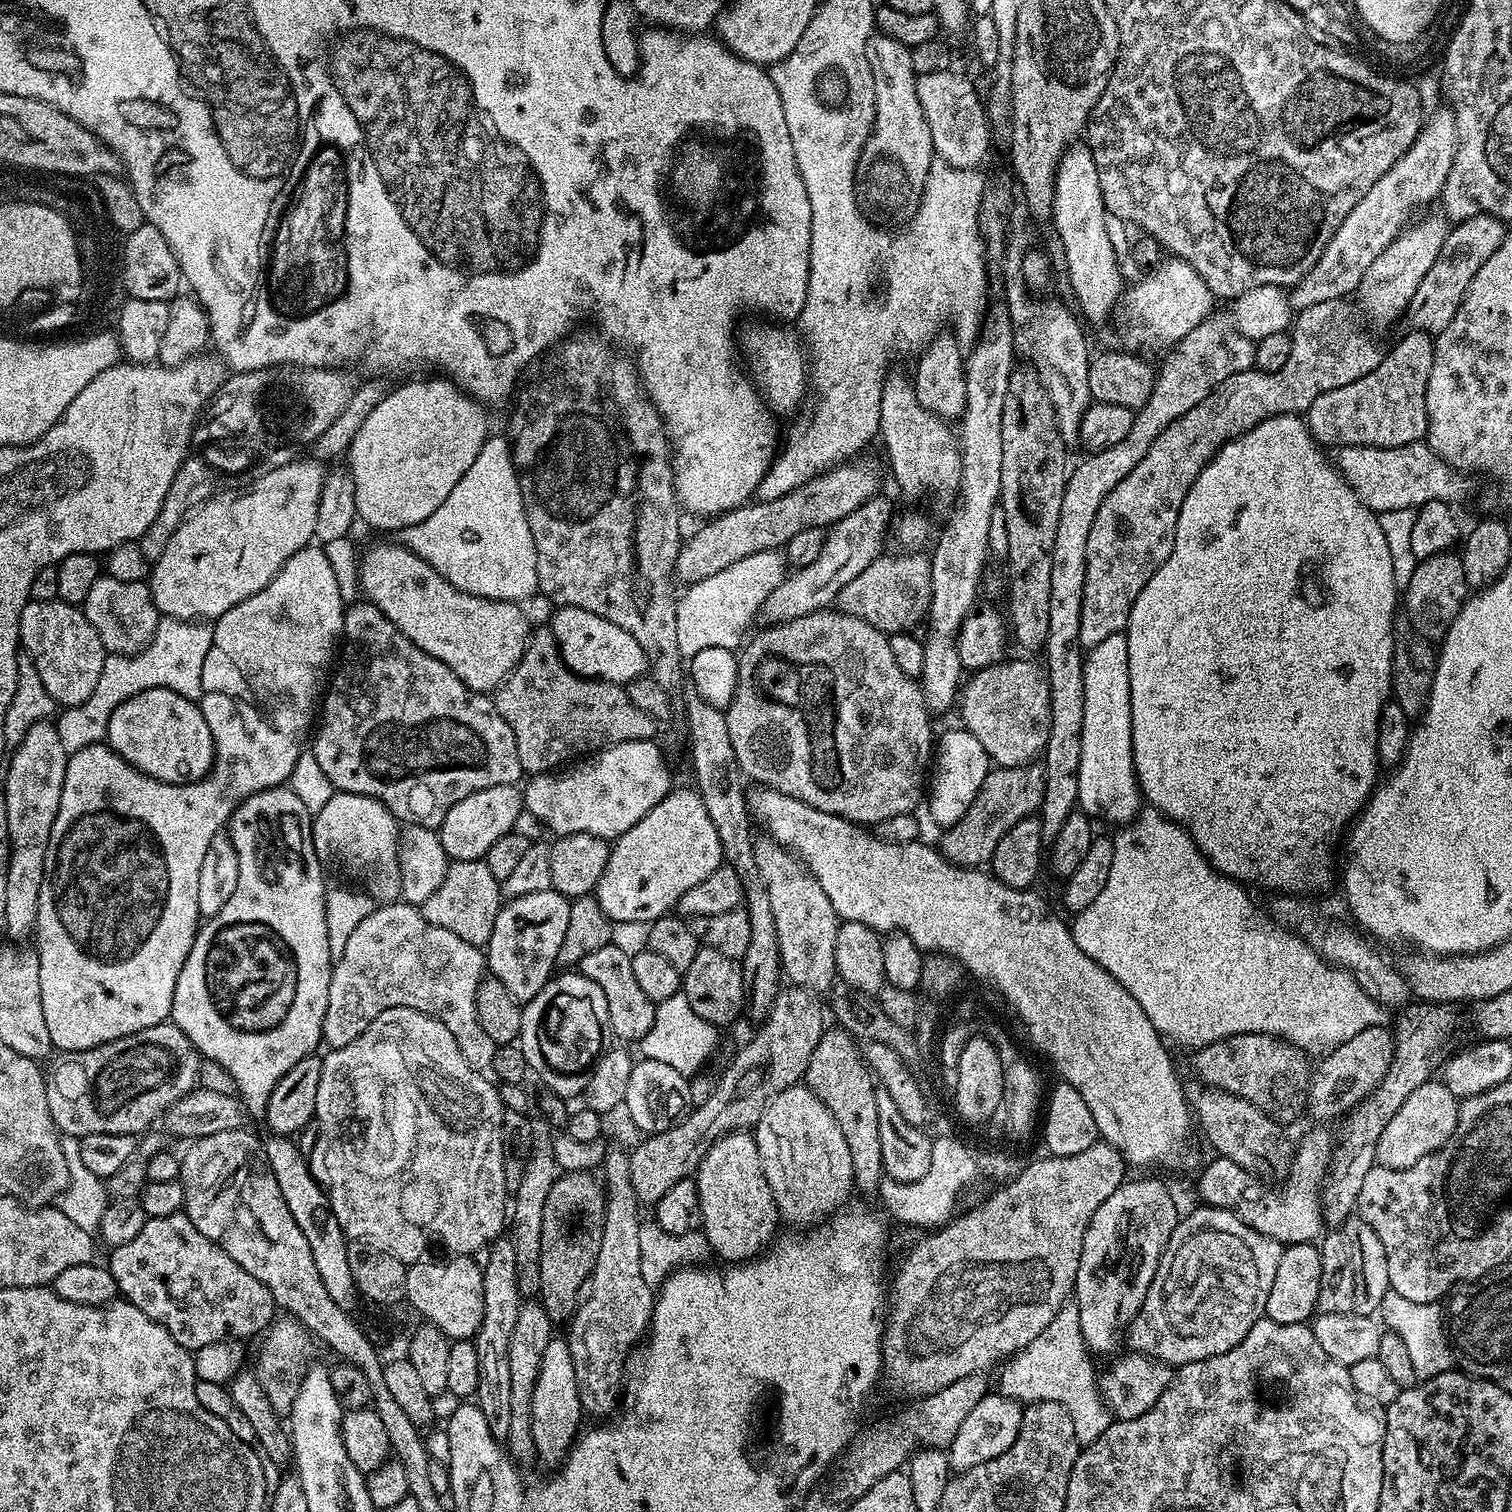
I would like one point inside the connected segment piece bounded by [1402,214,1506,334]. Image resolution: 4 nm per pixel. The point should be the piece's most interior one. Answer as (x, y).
(1470, 241)

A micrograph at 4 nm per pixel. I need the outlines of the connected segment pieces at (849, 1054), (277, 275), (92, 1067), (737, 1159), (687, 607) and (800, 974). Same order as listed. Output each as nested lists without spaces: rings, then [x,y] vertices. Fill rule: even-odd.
[[[839,1026],[825,1027],[822,1038],[818,1038],[818,1046],[814,1046],[814,1054],[810,1054],[810,1066],[806,1066],[803,1083],[823,1102],[826,1110],[834,1114],[834,1122],[838,1122],[842,1135],[846,1137],[846,1146],[850,1146],[850,1162],[854,1166],[852,1183],[855,1191],[875,1197],[880,1191],[880,1181],[885,1177],[882,1166],[882,1145],[878,1143],[878,1102],[876,1101],[878,1084],[873,1077],[872,1069],[864,1061],[864,1054],[856,1037]]]
[[[318,126],[304,133],[303,147],[320,148],[312,164],[316,172],[302,173],[296,201],[281,212],[279,209],[280,229],[276,232],[276,241],[267,245],[262,266],[264,300],[268,300],[272,316],[278,316],[284,324],[312,320],[312,316],[320,316],[320,312],[328,312],[328,308],[336,308],[336,304],[352,296],[348,259],[344,253],[344,211],[348,193],[345,181],[336,180],[332,173],[335,168],[345,167],[350,153],[344,152],[336,140],[328,140]],[[323,168],[328,172],[320,172]]]
[[[171,1022],[150,1026],[90,1050],[60,1052],[51,1061],[52,1069],[49,1067],[46,1072],[46,1106],[50,1106],[50,1118],[65,1137],[90,1134],[139,1137],[174,1102],[199,1085],[201,1061],[201,1054],[190,1038]]]
[[[751,1131],[731,1132],[723,1136],[702,1158],[702,1162],[694,1173],[698,1202],[700,1203],[700,1228],[708,1240],[708,1247],[724,1259],[724,1262],[743,1262],[755,1258],[767,1249],[776,1239],[782,1217],[774,1202],[774,1194],[770,1194],[770,1186],[766,1182],[766,1174],[762,1174],[762,1166],[758,1158],[756,1137]]]
[[[779,551],[759,552],[734,562],[734,566],[726,566],[726,570],[718,570],[718,574],[710,574],[710,578],[702,578],[702,582],[687,585],[684,597],[681,595],[676,601],[681,657],[691,658],[698,650],[710,650],[710,646],[739,649],[744,631],[763,609],[766,598],[786,579],[784,568],[786,561]]]
[[[764,834],[753,843],[754,866],[758,866],[758,874],[766,886],[766,894],[770,894],[770,910],[774,910],[774,926],[778,930],[778,950],[780,951],[780,967],[783,975],[788,976],[793,985],[806,988],[813,994],[824,994],[837,983],[836,963],[834,962],[834,942],[842,923],[836,915],[830,898],[826,898],[826,890],[818,886],[818,882],[800,857],[789,852],[771,836]]]

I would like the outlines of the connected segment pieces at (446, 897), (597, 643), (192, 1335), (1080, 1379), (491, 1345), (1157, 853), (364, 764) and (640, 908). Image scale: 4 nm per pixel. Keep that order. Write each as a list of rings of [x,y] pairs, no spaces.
[[[487,859],[453,860],[446,870],[446,878],[442,878],[442,886],[426,898],[419,910],[434,926],[442,926],[442,930],[450,930],[450,934],[458,934],[462,942],[470,942],[475,948],[483,949],[488,943],[490,934],[494,934],[494,922],[502,907],[501,881],[490,874]]]
[[[578,606],[557,607],[555,611],[550,627],[556,639],[556,649],[570,671],[590,680],[605,680],[608,684],[621,686],[649,671],[646,654],[642,646],[638,646],[634,634],[626,634],[626,630],[614,626],[614,622],[606,622],[606,618],[590,614],[590,610]]]
[[[183,1211],[170,1214],[166,1218],[150,1218],[138,1230],[137,1237],[126,1246],[111,1249],[112,1257],[106,1261],[106,1267],[116,1283],[117,1293],[128,1303],[138,1306],[146,1318],[158,1322],[178,1342],[178,1346],[195,1350],[202,1346],[219,1344],[229,1337],[256,1336],[267,1329],[277,1315],[278,1309],[270,1290],[254,1278],[254,1274],[246,1274],[222,1246],[210,1242],[194,1222]]]
[[[1065,1302],[1061,1304],[1058,1314],[1054,1314],[1050,1326],[1046,1326],[1046,1330],[1042,1330],[1034,1342],[1021,1348],[1003,1365],[1005,1368],[1000,1372],[999,1391],[1024,1402],[1058,1402],[1066,1414],[1070,1414],[1070,1422],[1074,1422],[1074,1434],[1078,1443],[1081,1446],[1092,1444],[1111,1426],[1114,1419],[1112,1411],[1100,1397],[1098,1368],[1092,1365],[1092,1360],[1094,1361],[1093,1355],[1080,1336],[1076,1305]]]
[[[497,1238],[488,1245],[486,1255],[488,1257],[482,1260],[482,1326],[474,1337],[478,1350],[478,1390],[474,1403],[482,1410],[482,1418],[490,1426],[490,1434],[504,1442],[510,1430],[510,1337],[518,1319],[522,1297],[518,1290],[518,1258],[514,1252],[514,1242],[510,1238]]]
[[[1148,806],[1131,824],[1121,827],[1120,833],[1115,833],[1112,845],[1114,846],[1114,862],[1110,865],[1110,878],[1106,878],[1106,886],[1102,886],[1102,894],[1086,906],[1086,910],[1075,913],[1071,921],[1072,937],[1078,942],[1078,950],[1086,954],[1086,958],[1094,958],[1098,966],[1102,966],[1120,983],[1146,1010],[1146,1018],[1150,1018],[1152,1025],[1158,1029],[1161,1037],[1169,1041],[1177,1040],[1180,1044],[1189,1044],[1189,1049],[1205,1048],[1206,1045],[1216,1040],[1224,1040],[1234,1034],[1246,1034],[1247,1032],[1265,1032],[1267,1036],[1279,1036],[1280,1039],[1296,1045],[1297,1048],[1311,1050],[1317,1044],[1323,1050],[1331,1050],[1342,1042],[1350,1042],[1354,1034],[1362,1034],[1370,1026],[1384,1026],[1389,1022],[1389,1009],[1382,1005],[1373,995],[1363,989],[1359,979],[1344,968],[1330,966],[1308,943],[1298,938],[1292,932],[1280,926],[1268,929],[1262,921],[1256,917],[1252,909],[1252,900],[1243,883],[1224,875],[1208,863],[1208,859],[1200,853],[1200,847],[1192,841],[1190,835],[1183,826],[1169,820],[1158,809]]]
[[[355,602],[345,607],[342,647],[338,652],[338,663],[331,673],[330,683],[318,708],[318,723],[314,728],[310,751],[314,758],[318,758],[318,766],[322,766],[326,778],[330,778],[333,789],[373,796],[392,811],[397,821],[405,825],[417,824],[435,829],[439,829],[446,814],[450,814],[450,806],[462,802],[462,798],[470,798],[470,794],[478,790],[490,790],[490,786],[519,785],[525,775],[522,762],[518,758],[518,746],[514,742],[514,730],[510,730],[510,726],[506,726],[506,718],[498,714],[495,699],[491,695],[475,692],[470,686],[466,686],[462,678],[458,678],[458,674],[450,670],[450,666],[438,662],[438,658],[426,654],[426,650],[422,650],[413,640],[406,638],[406,634],[402,634],[402,630],[398,630],[398,626],[387,620],[382,610],[375,608],[371,602]]]
[[[673,787],[671,792],[642,818],[626,834],[616,837],[611,845],[606,870],[602,870],[602,878],[596,883],[595,897],[598,906],[615,922],[620,924],[647,925],[660,916],[669,915],[675,909],[677,902],[690,890],[690,886],[698,886],[714,870],[724,864],[722,842],[718,842],[718,830],[714,830],[714,822],[710,822],[710,814],[706,814],[706,806],[699,792],[691,787]]]

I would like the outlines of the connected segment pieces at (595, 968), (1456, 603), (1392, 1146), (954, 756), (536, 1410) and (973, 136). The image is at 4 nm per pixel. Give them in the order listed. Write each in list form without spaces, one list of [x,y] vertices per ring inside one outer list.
[[[613,942],[602,946],[602,950],[594,950],[594,954],[586,954],[586,958],[580,960],[578,971],[590,978],[590,982],[598,982],[598,986],[602,986],[610,1014],[611,1035],[615,1039],[617,1036],[620,1040],[639,1042],[654,1026],[656,1004],[639,988],[638,981],[634,979],[632,957],[627,951],[624,953],[618,944]]]
[[[1455,551],[1434,554],[1419,561],[1410,577],[1410,582],[1402,596],[1402,604],[1408,607],[1411,627],[1415,628],[1425,640],[1439,642],[1450,630],[1454,618],[1462,610],[1468,599],[1470,589],[1468,579],[1462,570],[1462,562]]]
[[[1439,1079],[1426,1081],[1402,1106],[1398,1106],[1398,1114],[1386,1122],[1386,1130],[1376,1143],[1376,1159],[1386,1168],[1405,1168],[1414,1166],[1418,1158],[1426,1158],[1426,1154],[1434,1154],[1454,1134],[1454,1126],[1458,1122],[1460,1105],[1458,1097],[1450,1094],[1450,1090]]]
[[[965,728],[948,730],[940,738],[936,746],[936,755],[932,766],[934,780],[930,782],[930,816],[941,828],[949,828],[957,824],[970,804],[977,796],[978,790],[985,781],[990,770],[990,761],[978,738]]]
[[[554,1338],[542,1354],[542,1368],[534,1382],[534,1398],[530,1402],[530,1426],[534,1430],[536,1455],[542,1461],[559,1466],[572,1449],[572,1441],[581,1431],[580,1391],[574,1378],[574,1358],[570,1358],[570,1346],[567,1339]]]
[[[956,70],[922,74],[916,78],[916,93],[922,114],[930,126],[935,155],[952,167],[975,168],[988,156],[988,116],[976,88]]]

